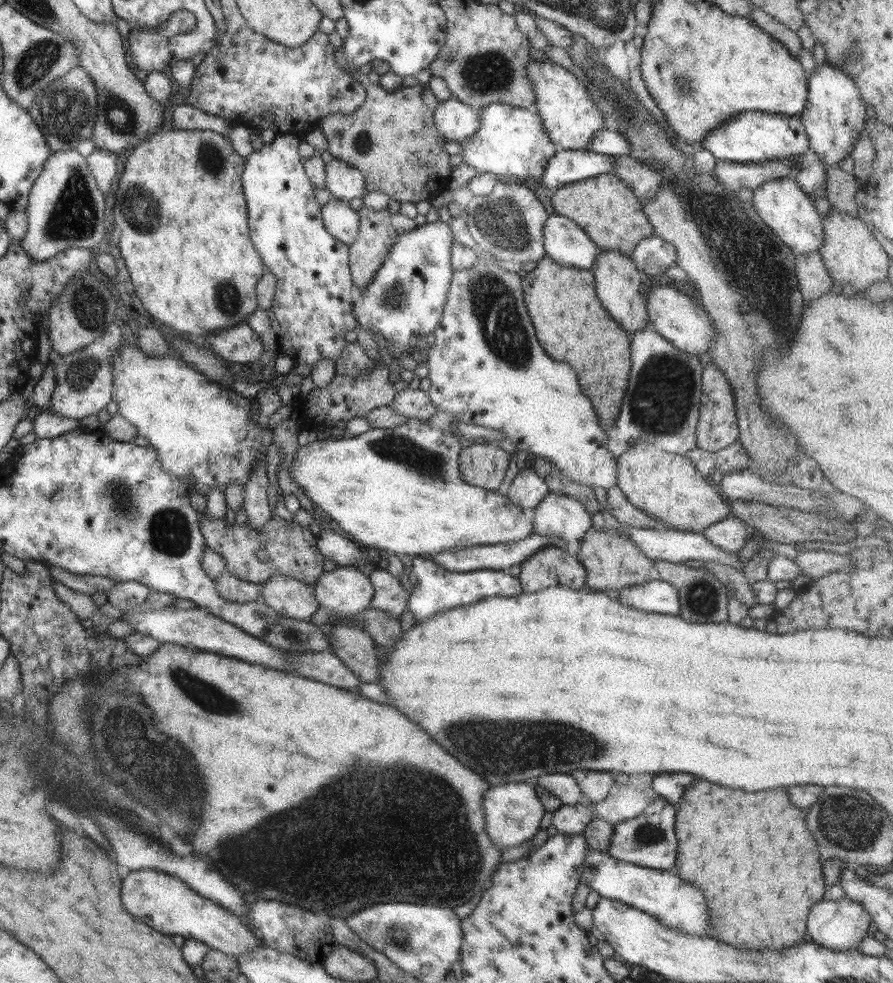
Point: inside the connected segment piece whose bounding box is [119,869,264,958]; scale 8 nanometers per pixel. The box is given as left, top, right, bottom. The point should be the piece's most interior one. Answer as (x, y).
(165, 904)

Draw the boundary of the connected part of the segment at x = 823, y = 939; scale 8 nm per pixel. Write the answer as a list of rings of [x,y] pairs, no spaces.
[[[843,897],[836,901],[819,901],[808,911],[806,918],[806,933],[810,940],[819,946],[832,951],[857,950],[860,940],[867,936],[870,916],[856,902]]]

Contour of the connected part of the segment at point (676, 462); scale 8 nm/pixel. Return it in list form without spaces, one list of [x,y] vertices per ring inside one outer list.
[[[639,439],[616,459],[616,486],[631,505],[660,524],[680,531],[701,533],[707,525],[730,514],[726,499],[711,487],[709,480],[701,476],[691,461]]]

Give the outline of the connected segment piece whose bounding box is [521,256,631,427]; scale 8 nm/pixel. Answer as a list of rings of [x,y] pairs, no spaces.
[[[544,256],[521,278],[521,290],[537,340],[545,354],[559,362],[565,360],[571,366],[581,392],[589,399],[599,424],[612,426],[619,416],[623,395],[628,387],[630,335],[599,306],[593,273],[560,267]]]

